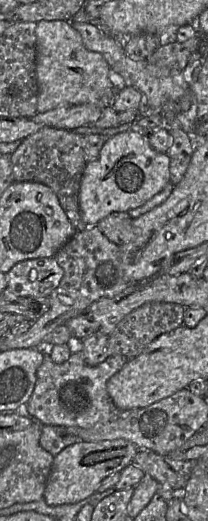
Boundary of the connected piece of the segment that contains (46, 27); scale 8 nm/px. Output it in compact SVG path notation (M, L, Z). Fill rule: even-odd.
M42 20L36 26L36 110L44 113L61 106L96 104L112 87L111 70L99 53L85 48L70 21Z

